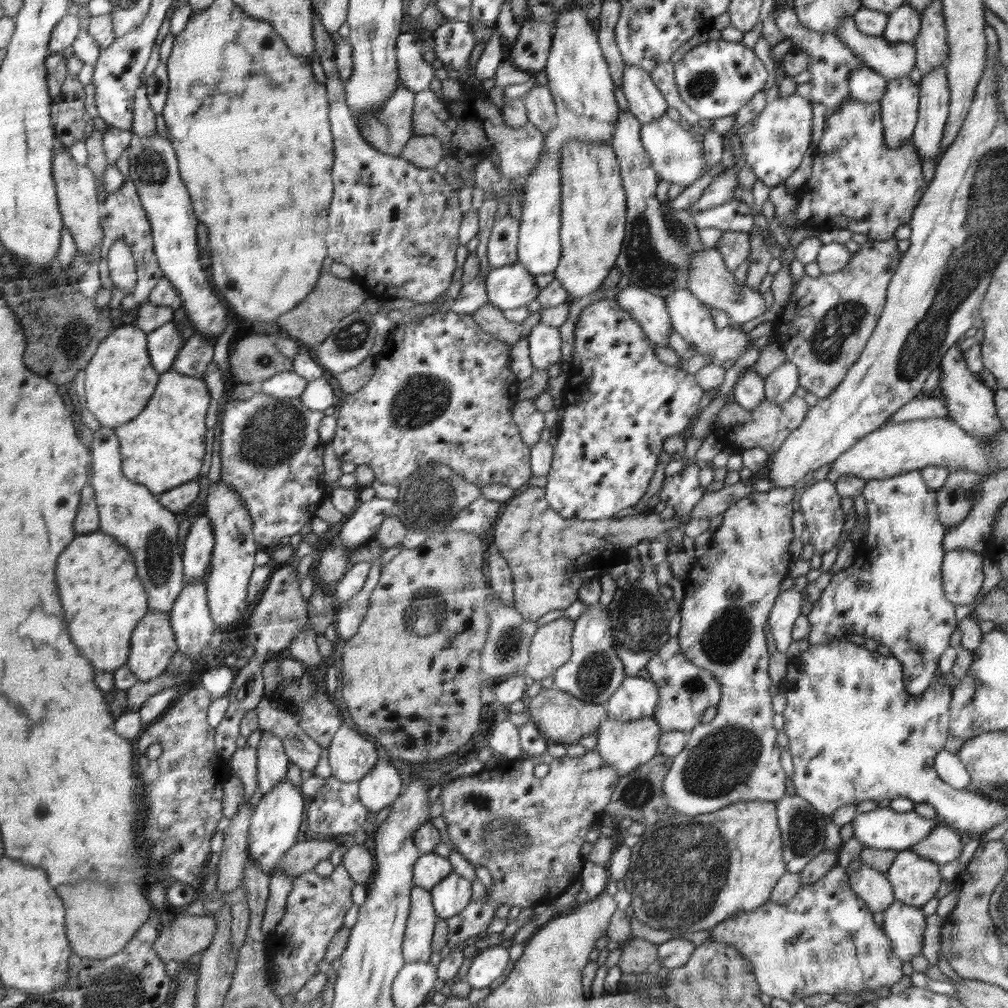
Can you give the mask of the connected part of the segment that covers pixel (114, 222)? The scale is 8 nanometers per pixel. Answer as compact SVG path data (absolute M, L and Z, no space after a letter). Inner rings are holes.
M126 176L121 189L114 193L108 194L103 198L102 203L102 226L104 230L104 238L99 244L100 250L100 280L102 288L109 288L111 292L111 300L109 307L130 309L139 307L149 300L152 290L156 288L157 282L162 278L162 269L159 267L157 256L154 254L153 237L149 217L141 202L140 194L135 186L135 182ZM116 242L124 242L132 251L137 266L137 283L132 292L124 292L113 286L111 278L109 278L109 268L107 268L106 258L109 248Z

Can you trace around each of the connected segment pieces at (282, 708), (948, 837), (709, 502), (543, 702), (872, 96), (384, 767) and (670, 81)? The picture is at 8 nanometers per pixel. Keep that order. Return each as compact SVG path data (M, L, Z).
M263 698L257 705L258 729L273 732L284 745L289 759L301 770L314 771L312 768L316 766L322 748L292 718L286 710L287 705L270 698Z
M937 826L924 840L913 844L909 850L918 856L943 866L960 857L964 843L960 841L958 830L953 827Z
M737 482L734 485L724 485L724 488L716 492L706 491L702 498L694 505L694 508L689 512L689 521L696 518L712 518L723 514L723 512L736 501L748 496L752 492L749 483Z
M556 688L543 689L532 698L525 699L530 712L529 720L538 728L538 731L547 738L549 743L569 745L578 743L582 736L590 734L600 727L608 718L605 703L590 704L582 702L570 693Z
M859 66L849 78L849 97L864 103L879 102L886 93L887 81L869 66Z
M380 757L372 770L359 781L359 799L373 812L379 812L392 802L404 790L402 777L389 759Z
M672 61L665 62L665 64L657 66L655 70L650 72L651 79L659 88L660 93L666 99L667 107L676 109L682 119L685 119L688 124L694 126L699 124L700 118L680 99L678 89L676 88L676 81L674 78L675 64Z

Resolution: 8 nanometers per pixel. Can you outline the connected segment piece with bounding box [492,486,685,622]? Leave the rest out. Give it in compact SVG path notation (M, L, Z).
M529 486L514 494L504 503L502 512L493 523L493 542L497 551L506 560L512 574L512 596L514 609L526 622L536 622L550 611L564 611L577 600L579 590L594 579L599 579L612 566L624 562L624 550L637 545L641 540L654 540L658 534L676 530L685 524L679 523L674 516L669 520L661 519L655 512L627 515L621 519L602 518L600 520L578 520L562 518L562 515L549 505L545 490Z

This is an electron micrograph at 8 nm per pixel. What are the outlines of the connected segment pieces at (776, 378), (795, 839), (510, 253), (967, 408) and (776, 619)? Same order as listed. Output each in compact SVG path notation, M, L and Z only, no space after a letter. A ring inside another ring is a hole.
M786 361L764 379L765 399L776 404L786 402L798 388L798 368Z
M785 793L780 800L775 801L775 805L777 812L777 825L781 830L782 857L786 870L787 872L799 873L823 851L825 843L825 830L826 825L830 823L830 816L819 814L819 812L817 812L817 810L807 800L804 800L804 798L798 796L797 794L792 795Z
M508 213L492 226L488 240L488 262L491 269L517 262L520 222Z
M955 343L945 352L940 369L941 378L935 394L945 398L949 418L974 438L991 438L997 434L1002 426L995 407L995 392L984 385L979 374L968 370L959 345Z
M796 589L782 592L776 598L768 624L772 638L776 642L776 649L780 653L786 653L790 644L792 644L792 627L794 627L798 617L802 616L801 608L802 594Z

